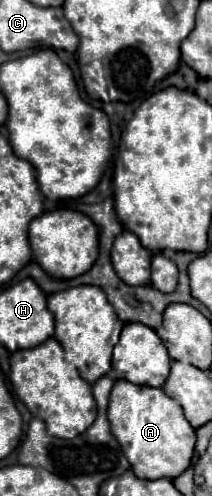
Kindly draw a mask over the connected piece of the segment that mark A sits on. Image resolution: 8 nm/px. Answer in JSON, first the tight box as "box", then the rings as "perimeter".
{"box":[107,380,195,480],"perimeter":[[[117,380],[109,396],[107,418],[121,450],[125,456],[129,454],[127,458],[137,478],[173,480],[189,468],[195,448],[195,428],[185,420],[181,406],[161,388]]]}

